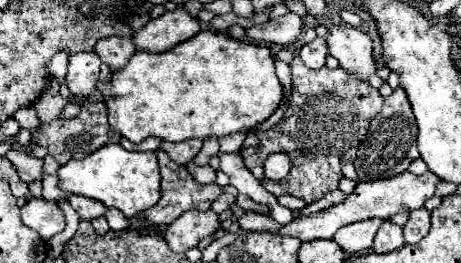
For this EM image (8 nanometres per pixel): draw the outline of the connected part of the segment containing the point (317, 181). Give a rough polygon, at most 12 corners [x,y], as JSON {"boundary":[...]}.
{"boundary":[[291,62],[283,118],[241,148],[263,180],[275,152],[293,164],[263,180],[311,204],[337,188],[383,108],[343,68]]}

